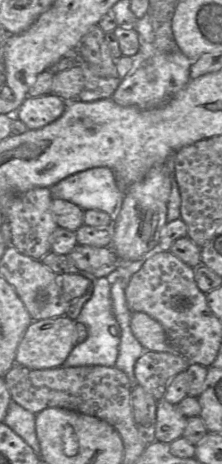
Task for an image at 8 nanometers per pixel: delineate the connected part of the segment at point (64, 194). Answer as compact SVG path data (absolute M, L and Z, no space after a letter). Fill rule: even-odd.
M94 167L75 173L50 187L53 199L72 202L86 210L99 210L115 216L120 210L122 192L115 173L108 167Z

